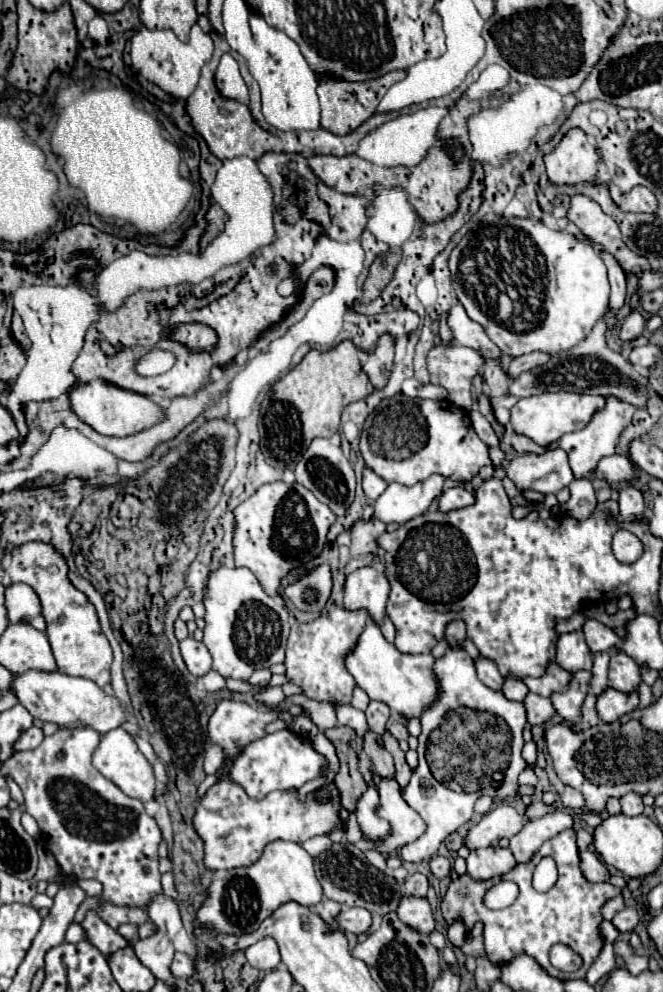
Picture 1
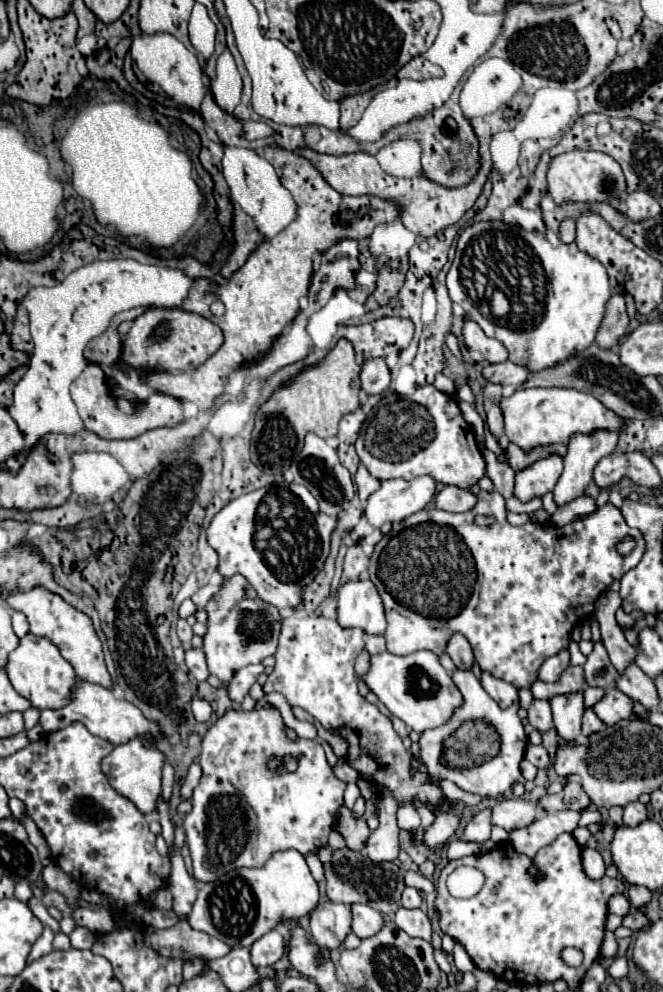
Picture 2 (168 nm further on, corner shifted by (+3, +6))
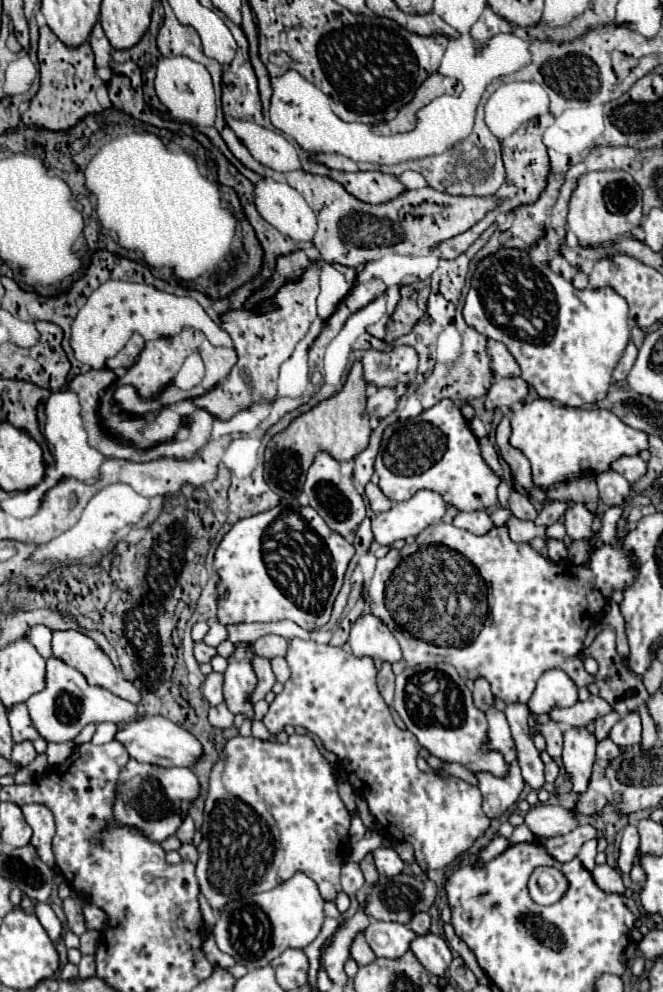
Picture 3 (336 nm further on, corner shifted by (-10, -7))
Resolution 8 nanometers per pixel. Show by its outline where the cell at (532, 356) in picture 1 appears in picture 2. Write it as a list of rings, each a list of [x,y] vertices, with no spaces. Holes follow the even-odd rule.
[[[506,360],[506,362],[500,362],[500,364],[488,364],[482,370],[482,376],[492,384],[520,386],[528,380],[528,370],[524,366],[518,366],[518,364],[512,364],[510,360]]]

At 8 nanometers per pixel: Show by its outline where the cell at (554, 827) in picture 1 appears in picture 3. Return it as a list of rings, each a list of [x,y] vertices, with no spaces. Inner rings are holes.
[[[589,823],[577,825],[577,827],[575,827],[573,831],[569,831],[567,835],[547,839],[547,841],[543,843],[543,847],[547,849],[547,853],[549,853],[553,859],[565,863],[565,861],[571,861],[571,859],[579,853],[579,849],[581,849],[581,845],[583,845],[585,841],[597,837],[595,833],[597,833],[595,827],[589,825]]]

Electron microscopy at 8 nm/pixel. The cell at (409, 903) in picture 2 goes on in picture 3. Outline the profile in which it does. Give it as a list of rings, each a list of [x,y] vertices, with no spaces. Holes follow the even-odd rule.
[[[417,913],[411,921],[409,921],[409,927],[417,933],[417,935],[423,935],[429,931],[429,925],[431,925],[431,917],[429,913]]]

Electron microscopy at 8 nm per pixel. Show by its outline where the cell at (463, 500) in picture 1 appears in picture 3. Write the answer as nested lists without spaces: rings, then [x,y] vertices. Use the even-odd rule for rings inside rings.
[[[459,511],[453,519],[453,525],[461,527],[461,529],[467,529],[475,535],[485,535],[493,527],[493,521],[485,511],[471,511],[471,513]]]

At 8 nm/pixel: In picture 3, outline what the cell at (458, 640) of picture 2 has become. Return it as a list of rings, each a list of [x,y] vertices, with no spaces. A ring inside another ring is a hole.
[[[477,677],[477,679],[475,679],[473,699],[475,699],[475,705],[477,705],[481,711],[487,711],[487,709],[493,705],[493,693],[491,693],[491,685],[487,683],[487,679],[483,679],[483,677]]]

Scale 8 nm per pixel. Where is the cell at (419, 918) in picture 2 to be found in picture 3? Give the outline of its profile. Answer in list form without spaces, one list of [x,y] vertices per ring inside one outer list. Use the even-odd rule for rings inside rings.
[[[433,933],[417,935],[411,941],[411,951],[419,959],[419,963],[423,963],[423,967],[427,967],[435,975],[445,975],[453,959],[447,941],[441,935],[433,935]]]

